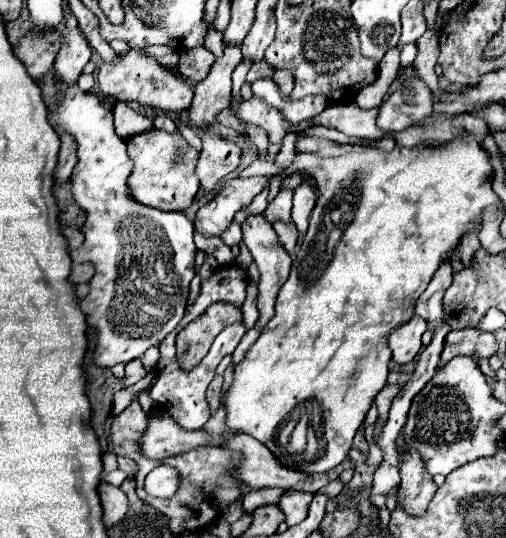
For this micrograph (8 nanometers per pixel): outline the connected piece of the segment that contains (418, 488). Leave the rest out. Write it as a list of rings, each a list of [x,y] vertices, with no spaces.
[[[410,452],[404,456],[400,464],[400,488],[396,504],[408,512],[410,516],[424,516],[428,510],[428,504],[436,492],[436,484],[428,472],[424,472],[420,456],[416,452]]]

